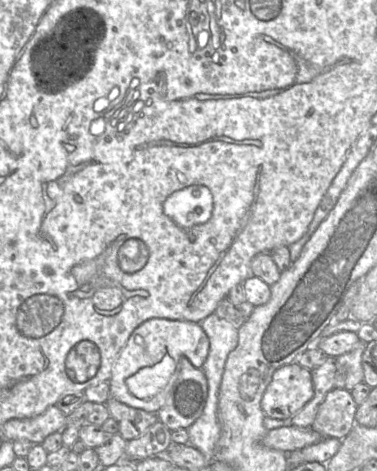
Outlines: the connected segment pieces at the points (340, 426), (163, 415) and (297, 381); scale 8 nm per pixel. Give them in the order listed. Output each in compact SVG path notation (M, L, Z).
M333 388L320 403L311 429L322 437L342 440L355 424L357 407L350 391Z
M182 357L178 376L167 395L165 404L157 412L158 419L171 431L187 429L202 414L208 396L208 383L201 368L196 368L186 358Z
M297 362L274 371L262 400L264 414L277 420L291 420L314 396L311 371Z

